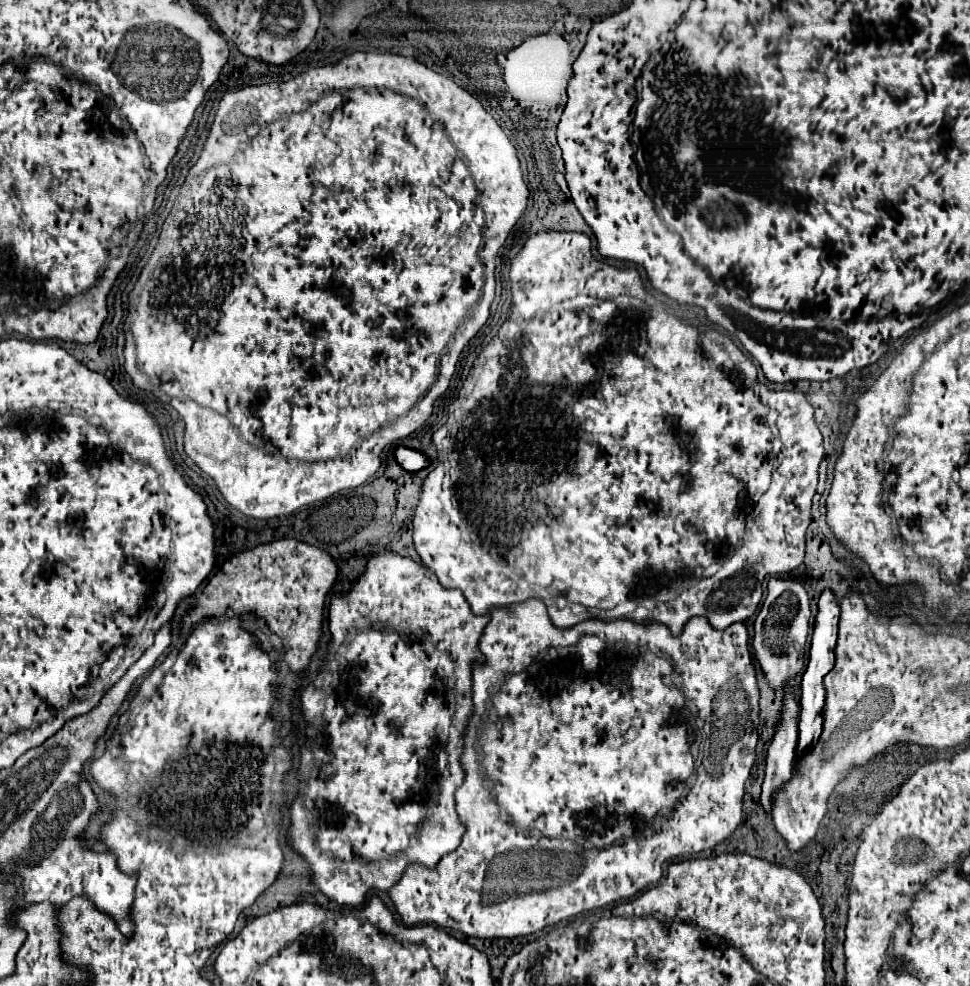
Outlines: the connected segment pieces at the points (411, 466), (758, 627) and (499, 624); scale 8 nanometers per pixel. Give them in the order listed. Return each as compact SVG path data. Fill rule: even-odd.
M400 446L400 448L396 448L394 454L396 454L398 464L400 464L404 470L408 470L408 472L418 472L418 470L422 470L422 468L426 468L426 466L430 464L428 458L426 458L426 454L418 452L418 450L412 450L412 448Z
M770 578L768 596L754 622L752 652L764 670L770 686L782 690L784 680L792 680L804 666L804 648L808 636L810 600L804 586L792 578Z
M530 598L530 600L526 600L526 602L522 602L522 604L514 604L514 606L510 606L510 608L494 608L494 612L490 612L490 622L488 622L488 624L486 624L486 628L484 628L484 632L482 632L482 638L480 638L480 644L478 644L478 650L480 650L480 652L482 652L482 656L484 656L484 660L482 660L482 662L478 662L478 660L476 660L476 662L474 662L474 664L472 664L472 702L474 702L474 714L472 714L472 718L470 718L470 722L468 722L468 726L466 726L466 732L464 732L464 750L462 750L462 758L460 758L460 764L462 764L462 770L464 770L464 774L466 774L466 776L464 776L464 782L462 782L462 786L460 786L460 788L458 788L458 790L456 790L456 812L458 812L458 816L460 816L460 822L462 822L462 824L464 824L464 826L466 826L466 834L464 834L464 836L462 836L462 842L460 842L460 846L458 846L458 848L456 848L456 850L454 850L454 852L450 852L450 854L446 854L446 856L444 856L444 858L442 858L442 860L440 860L440 862L438 862L438 864L436 864L436 866L434 866L434 868L426 868L426 866L422 866L422 864L408 864L408 868L406 868L406 870L404 870L404 874L402 874L402 878L400 878L400 880L398 880L398 882L396 882L396 884L394 884L394 886L392 886L392 888L390 888L390 898L392 898L392 902L394 902L394 906L396 906L396 910L398 910L398 914L400 914L400 916L402 916L402 922L404 922L404 924L408 924L408 926L414 926L414 924L436 924L436 926L440 926L440 928L450 928L450 930L458 930L458 932L462 932L462 934L466 934L466 936L474 936L474 938L516 938L516 936L528 936L528 934L534 934L534 932L538 932L538 930L542 930L542 928L546 928L546 926L554 926L554 925L556 925L556 924L558 924L558 923L559 923L559 922L560 922L560 921L563 921L563 920L568 920L568 919L571 919L571 918L572 918L572 917L575 917L575 916L576 916L576 915L578 915L578 914L580 914L580 912L584 912L584 910L594 910L594 908L602 908L602 906L608 906L608 904L616 904L616 902L620 902L620 900L626 900L626 898L632 898L632 896L634 896L634 894L638 894L638 892L640 892L640 890L642 890L642 888L646 888L646 886L648 886L648 884L656 884L656 882L658 882L658 880L660 880L660 876L662 876L662 864L664 864L664 862L668 862L668 860L672 860L672 859L673 859L673 858L676 858L676 856L684 856L684 854L698 854L698 852L702 852L702 850L712 850L712 848L714 848L714 846L716 846L716 844L720 844L720 842L724 842L724 840L728 840L728 838L730 838L730 834L732 834L732 832L734 832L734 830L736 830L736 828L738 828L738 824L740 824L740 822L742 822L742 798L744 798L744 786L746 786L746 780L748 780L748 776L750 776L750 770L752 770L752 764L754 764L754 758L756 758L756 742L758 742L758 722L760 722L760 718L758 718L758 712L760 712L760 708L758 708L758 698L760 698L760 690L758 690L758 680L756 680L756 666L754 666L754 660L752 660L752 652L750 652L750 634L748 634L748 626L746 626L746 624L744 624L744 622L736 622L736 624L732 624L732 626L728 626L728 628L726 628L726 630L714 630L714 628L712 628L712 626L710 626L710 622L708 622L708 620L706 620L706 618L704 618L704 616L700 616L700 618L698 618L698 616L694 616L694 618L692 618L692 620L688 620L688 622L686 622L686 626L684 626L684 630L682 630L682 634L678 634L678 636L674 636L674 634L672 634L672 632L670 632L670 628L666 628L666 626L664 626L664 624L658 624L658 622L654 622L654 620L648 620L648 622L642 622L642 624L640 624L640 622L632 622L632 620L628 620L628 618L620 618L620 620L612 620L612 622L604 622L604 620L598 620L598 618L590 618L590 620L584 620L584 622L578 622L578 624L576 624L576 626L572 626L572 628L554 628L554 624L552 624L552 620L550 620L550 616L548 616L548 612L546 612L546 606L544 606L544 602L542 602L542 600L540 600L540 598ZM598 638L602 638L602 640L608 640L608 642L616 642L616 640L620 640L620 642L626 642L626 644L612 644L612 668L610 668L610 646L606 646L606 644L604 644L604 642L602 642L602 640L598 640ZM646 644L648 644L648 646L650 646L650 648L652 648L652 650L654 650L654 652L662 652L662 654L666 654L666 656L668 656L668 658L670 658L670 660L672 660L672 662L674 662L674 664L670 664L670 660L666 660L666 658L662 658L662 656L658 656L658 654L654 654L654 652L652 652L652 650L650 650L650 648L646 648ZM550 646L570 646L570 652L572 652L572 654L574 654L574 656L562 656L562 650L568 650L568 648L552 648L552 650L550 650L550 660L542 660L542 664L534 664L534 668L532 668L532 670L530 670L530 682L524 682L524 680L522 680L522 674L512 674L512 672L520 672L520 670L524 670L524 668L526 668L526 666L528 666L528 664L530 664L530 662L532 662L532 660L534 660L534 656L536 656L536 654L538 654L538 652L542 652L542 650L546 650L546 648L550 648ZM508 672L510 672L510 678L506 678L506 682L504 682L504 684L502 684L502 688L500 688L500 690L498 690L498 692L496 692L496 694L494 694L494 696L492 696L492 698L490 698L490 694L492 694L492 692L494 692L494 690L496 690L496 684L500 684L500 682L502 682L502 680L504 680L504 676L506 676L506 674L508 674ZM578 678L580 678L580 680L584 680L584 688L578 688L578 686L576 686L576 684L578 684ZM488 698L490 698L490 706L488 706L488 712L490 712L490 714L488 714L488 718L486 718L486 722L484 722L484 726L482 726L482 728L480 728L480 734L478 734L478 752L480 752L480 754L478 754L478 752L476 752L476 750L474 750L474 746L476 746L476 732L478 732L478 730L476 730L476 726L480 726L480 718L482 718L482 714L484 714L484 712L486 712L486 700L488 700ZM478 760L480 760L480 764L482 764L482 774L484 774L484 776L486 776L486 784L488 784L488 788L490 788L490 790L492 790L492 792L494 792L494 798L496 798L496 802L494 802L494 798L492 798L492 794L490 794L490 792L488 792L488 788L486 788L486 786L484 786L484 778L482 778L482 774L480 774L480 766L478 766ZM496 804L498 804L498 806L500 806L500 808L502 808L502 810L506 810L506 816L508 816L508 818L510 818L510 820L512 820L512 822L514 822L514 826L518 826L518 828L522 828L522 830L526 830L526 832L534 832L534 830L538 830L538 832L540 832L540 834L542 834L542 836L546 836L546 838L542 838L542 836L538 836L538 834L534 834L534 836L518 836L518 832L516 832L516 830L514 830L514 826L512 826L512 824L508 824L508 822L504 822L504 820L500 820L500 818L498 818L498 816L500 816L500 810L498 810L498 806L496 806ZM626 818L629 818L629 819L632 819L632 821L646 821L646 824L634 824L634 828L632 828L632 832L634 832L634 836L630 836L630 834L632 834L632 832L630 832L630 830L626 830ZM574 842L588 842L588 844L590 844L590 846L592 846L592 848L590 848L590 846L588 846L588 848L586 848L586 846L584 846L584 844L574 844Z

